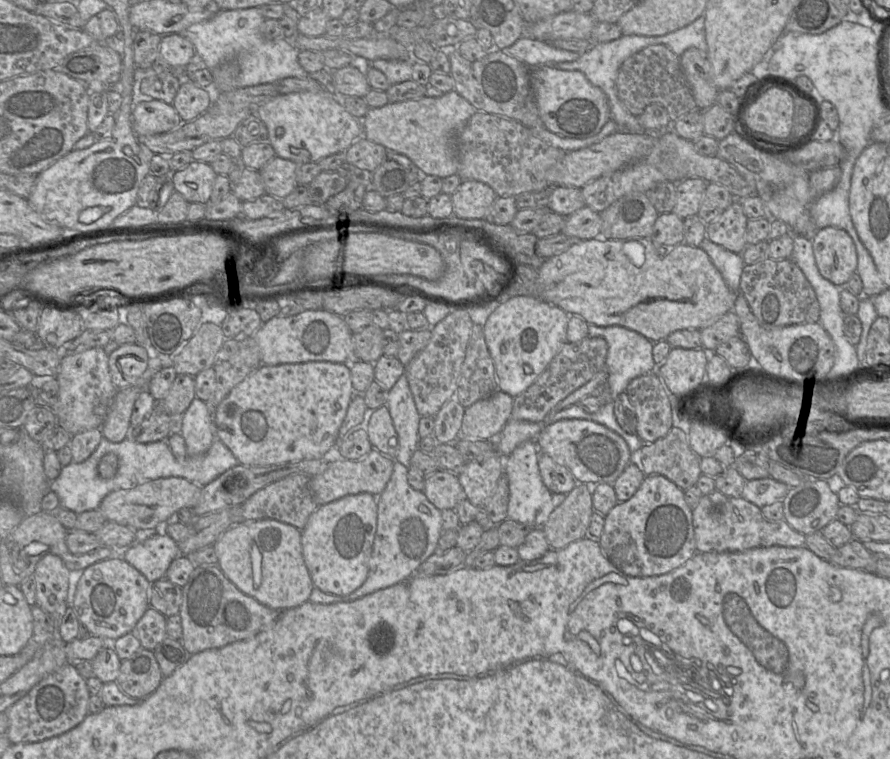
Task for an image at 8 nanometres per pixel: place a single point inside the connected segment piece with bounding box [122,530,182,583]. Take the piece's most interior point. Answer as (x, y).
(152, 557)

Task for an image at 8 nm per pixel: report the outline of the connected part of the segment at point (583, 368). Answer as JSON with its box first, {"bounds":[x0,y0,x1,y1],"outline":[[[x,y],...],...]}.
{"bounds":[512,337,608,423],"outline":[[[586,337],[575,342],[566,342],[544,372],[523,393],[514,397],[512,419],[542,423],[553,409],[572,392],[589,382],[606,369],[608,344],[601,337]]]}

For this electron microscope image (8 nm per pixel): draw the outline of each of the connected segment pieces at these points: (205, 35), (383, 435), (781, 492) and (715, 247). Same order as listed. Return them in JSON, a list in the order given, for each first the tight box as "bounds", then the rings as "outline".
[{"bounds":[180,7,310,87],"outline":[[[260,7],[235,10],[218,10],[212,18],[189,26],[180,32],[194,45],[197,56],[208,69],[229,62],[239,65],[238,87],[274,84],[288,78],[306,78],[310,74],[299,64],[300,52],[290,43],[290,39],[266,39],[260,32],[260,26],[266,18]]]},{"bounds":[366,405,398,458],"outline":[[[386,405],[374,410],[366,430],[374,449],[395,458],[398,451],[398,435]]]},{"bounds":[741,477,789,508],"outline":[[[771,477],[745,482],[741,497],[759,508],[782,500],[789,487]]]},{"bounds":[699,237,745,292],"outline":[[[707,237],[704,238],[699,247],[708,254],[728,288],[734,292],[739,292],[741,274],[745,266],[742,254],[731,252]]]}]

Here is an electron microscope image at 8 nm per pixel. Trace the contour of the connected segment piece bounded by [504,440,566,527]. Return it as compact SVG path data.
M529 440L504 458L504 473L509 485L507 518L530 527L543 527L553 510L566 498L566 494L552 493L543 483L538 466L539 455L536 441Z

